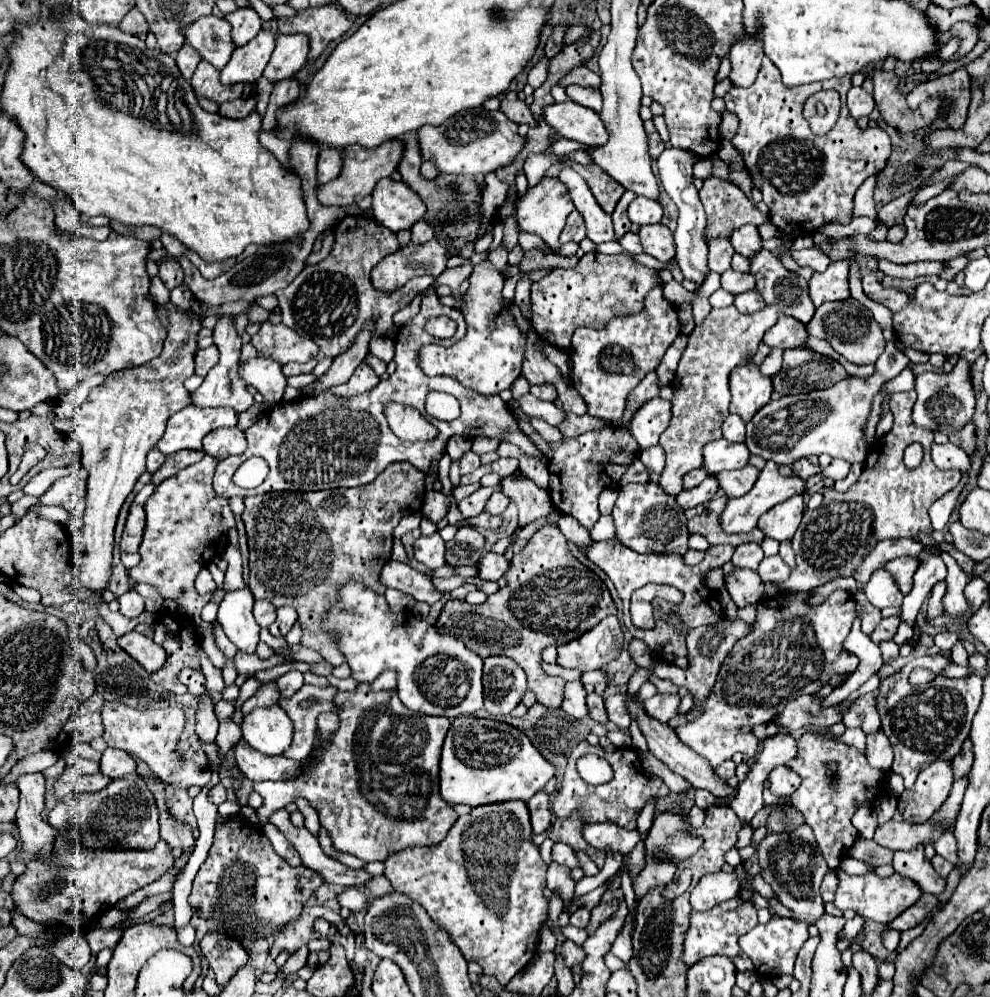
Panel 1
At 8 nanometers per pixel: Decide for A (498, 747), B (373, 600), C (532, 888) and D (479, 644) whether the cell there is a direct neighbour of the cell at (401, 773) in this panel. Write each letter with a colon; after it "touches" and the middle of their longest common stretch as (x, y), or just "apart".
A: touches (439, 767)
B: touches (419, 712)
C: touches (423, 845)
D: apart

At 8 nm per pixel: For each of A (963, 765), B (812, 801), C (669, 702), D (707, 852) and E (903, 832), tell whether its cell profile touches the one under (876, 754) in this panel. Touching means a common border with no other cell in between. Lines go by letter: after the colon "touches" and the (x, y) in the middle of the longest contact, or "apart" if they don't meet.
A: apart
B: touches (872, 765)
C: apart
D: apart
E: apart

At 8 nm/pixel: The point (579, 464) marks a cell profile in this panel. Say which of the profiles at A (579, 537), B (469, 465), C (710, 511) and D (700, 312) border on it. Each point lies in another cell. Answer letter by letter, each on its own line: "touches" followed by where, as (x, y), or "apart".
A: touches (577, 521)
B: apart
C: apart
D: apart

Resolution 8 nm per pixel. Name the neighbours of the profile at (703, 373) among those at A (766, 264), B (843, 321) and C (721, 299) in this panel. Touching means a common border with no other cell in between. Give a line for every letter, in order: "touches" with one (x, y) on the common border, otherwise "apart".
A: touches (775, 307)
B: apart
C: touches (721, 307)

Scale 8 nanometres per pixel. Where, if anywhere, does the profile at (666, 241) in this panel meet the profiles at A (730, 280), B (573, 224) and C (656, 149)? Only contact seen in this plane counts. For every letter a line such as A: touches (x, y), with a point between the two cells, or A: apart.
A: apart
B: apart
C: apart

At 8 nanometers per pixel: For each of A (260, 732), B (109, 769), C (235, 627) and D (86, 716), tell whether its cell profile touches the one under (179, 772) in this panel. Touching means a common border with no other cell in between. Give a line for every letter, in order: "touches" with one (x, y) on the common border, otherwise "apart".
A: apart
B: touches (122, 749)
C: apart
D: touches (101, 718)

